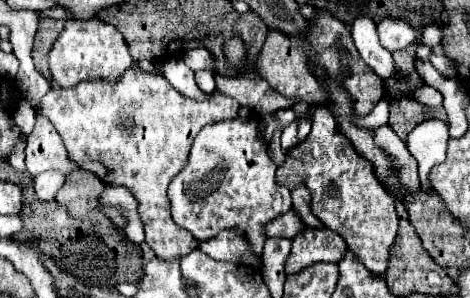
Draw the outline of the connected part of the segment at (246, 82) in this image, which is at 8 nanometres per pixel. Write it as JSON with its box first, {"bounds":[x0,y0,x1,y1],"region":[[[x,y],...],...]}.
{"bounds":[215,71,269,109],"region":[[[249,71],[239,77],[229,77],[229,79],[225,79],[223,75],[215,75],[215,81],[221,93],[237,99],[241,107],[249,107],[249,109],[255,103],[259,103],[261,95],[265,95],[265,91],[269,89],[269,83],[265,83],[265,79],[261,79],[255,71]]]}

